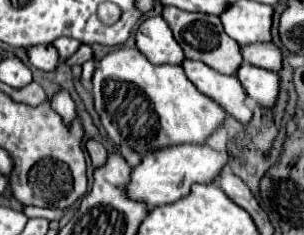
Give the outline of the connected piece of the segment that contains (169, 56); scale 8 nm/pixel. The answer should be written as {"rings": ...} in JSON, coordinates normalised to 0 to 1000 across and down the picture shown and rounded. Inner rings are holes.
{"rings":[[[530,68],[484,77],[444,136],[451,204],[503,272],[595,272],[602,213],[576,179],[563,119]]]}

